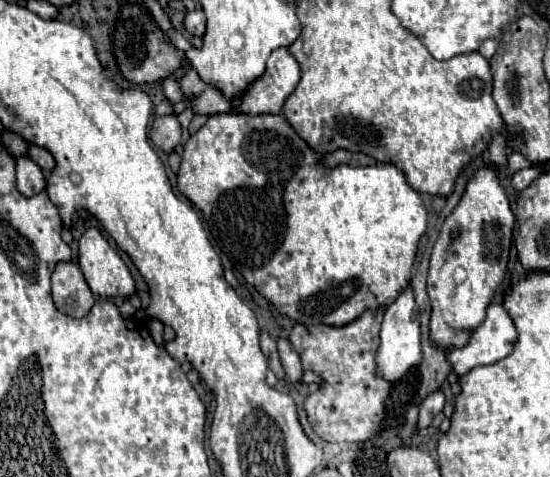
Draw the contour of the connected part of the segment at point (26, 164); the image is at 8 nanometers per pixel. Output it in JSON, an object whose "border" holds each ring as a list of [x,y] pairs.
{"border":[[[28,157],[16,159],[16,187],[26,197],[38,195],[46,189],[46,179],[42,169]]]}

